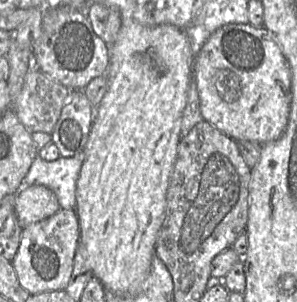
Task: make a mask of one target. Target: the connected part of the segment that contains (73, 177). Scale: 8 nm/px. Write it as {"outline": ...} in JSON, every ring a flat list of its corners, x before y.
{"outline":[[83,154,70,158,60,156,55,161,36,156,23,179,23,186,45,186,55,194,62,209,75,210,76,182,82,161]]}

